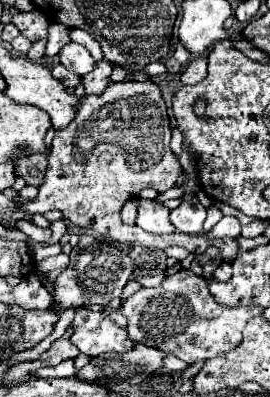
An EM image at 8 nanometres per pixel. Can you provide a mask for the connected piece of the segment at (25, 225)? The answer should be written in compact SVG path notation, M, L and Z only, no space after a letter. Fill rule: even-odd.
M21 219L21 221L17 221L17 229L21 229L31 241L37 241L37 243L45 243L45 241L49 241L49 237L51 237L51 231L49 229L43 229L43 227L37 227L35 223L31 223L31 221L27 221L27 219Z

